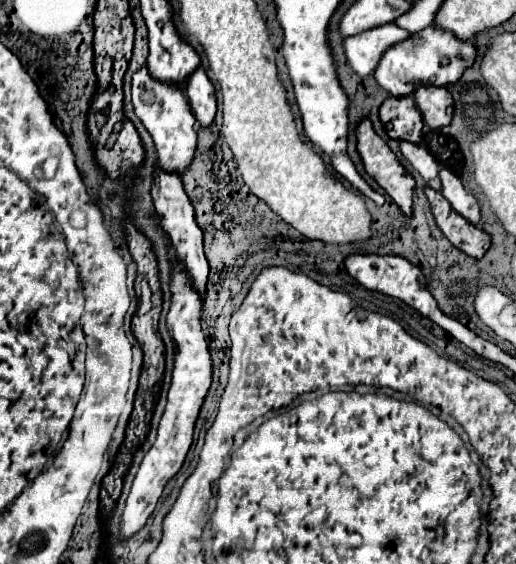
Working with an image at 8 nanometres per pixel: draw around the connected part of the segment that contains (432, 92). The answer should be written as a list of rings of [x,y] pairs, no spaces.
[[[423,86],[417,88],[415,94],[415,104],[423,116],[423,122],[429,128],[443,128],[451,122],[453,118],[453,98],[447,88],[439,86]]]

